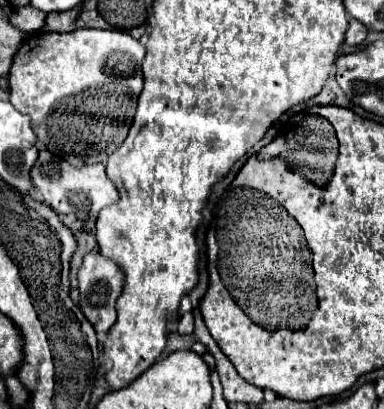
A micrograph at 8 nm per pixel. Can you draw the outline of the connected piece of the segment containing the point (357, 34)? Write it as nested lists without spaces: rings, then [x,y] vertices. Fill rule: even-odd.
[[[357,19],[349,21],[349,29],[345,33],[345,43],[347,45],[359,45],[363,39],[367,37],[367,29],[363,23],[359,23]]]

